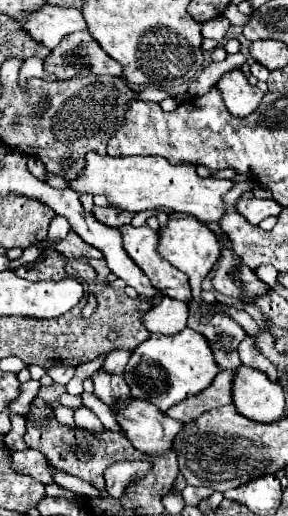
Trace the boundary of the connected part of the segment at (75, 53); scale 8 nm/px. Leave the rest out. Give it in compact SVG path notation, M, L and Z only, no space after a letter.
M78 31L66 35L58 47L44 59L46 75L56 77L56 81L68 81L72 77L84 77L94 73L120 75L122 67L102 51L88 31Z

